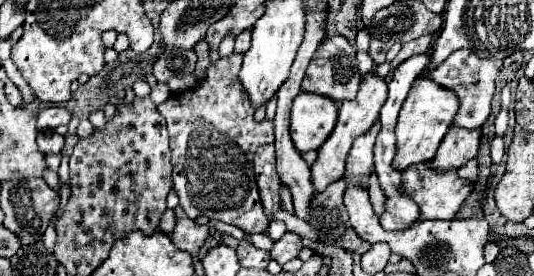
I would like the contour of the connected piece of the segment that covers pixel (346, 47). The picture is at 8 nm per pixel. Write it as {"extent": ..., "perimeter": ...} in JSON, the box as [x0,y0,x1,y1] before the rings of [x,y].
{"extent":[302,35,360,101],"perimeter":[[[332,35],[332,37],[324,37],[320,47],[316,49],[316,53],[306,69],[306,75],[302,81],[302,91],[318,93],[318,95],[330,97],[334,101],[342,101],[342,99],[354,97],[354,93],[358,91],[358,81],[360,81],[360,71],[358,71],[358,63],[356,63],[354,45],[342,35]]]}

